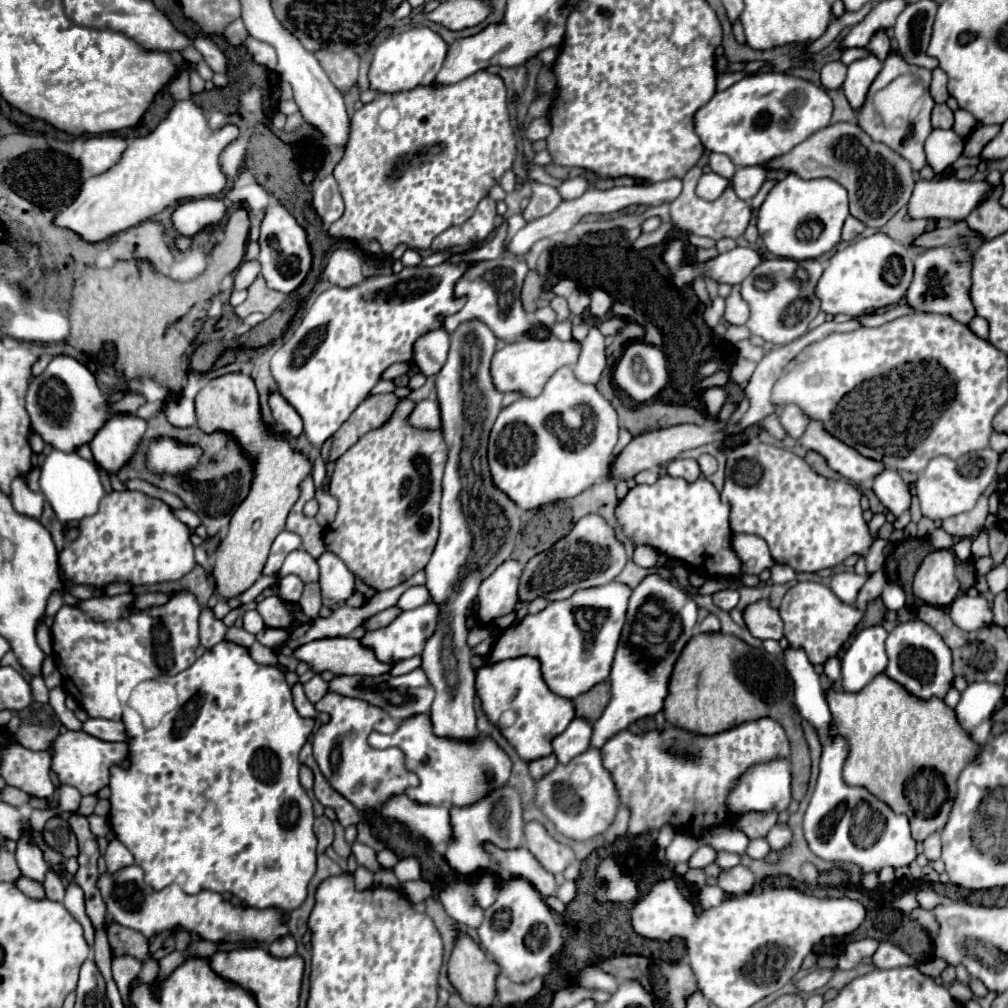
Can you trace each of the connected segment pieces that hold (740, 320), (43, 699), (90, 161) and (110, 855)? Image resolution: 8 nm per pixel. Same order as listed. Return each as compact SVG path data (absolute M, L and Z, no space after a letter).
M734 285L730 295L726 297L726 309L724 309L724 319L732 325L744 325L750 315L748 303L740 297L740 285Z
M34 677L30 681L30 687L32 687L32 697L36 699L36 702L46 704L47 700L49 700L49 690L44 685L44 679L42 677Z
M94 135L84 141L84 153L80 157L82 165L92 171L92 175L108 171L122 157L128 143L114 135Z
M118 839L110 841L110 845L108 845L106 853L104 853L104 859L106 859L106 867L108 867L110 873L114 873L114 871L118 871L118 869L128 867L128 865L134 863L132 853Z

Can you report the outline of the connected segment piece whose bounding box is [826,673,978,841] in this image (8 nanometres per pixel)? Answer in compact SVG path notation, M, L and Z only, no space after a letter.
M880 673L880 677L874 677L860 693L844 693L844 691L838 691L838 689L828 689L826 691L826 699L828 699L828 705L830 705L830 713L832 713L832 737L844 737L848 741L848 761L844 763L844 781L848 785L860 785L860 787L866 787L874 797L880 797L880 801L884 801L894 813L904 813L908 815L910 819L910 827L912 827L912 837L916 841L922 841L926 839L932 831L940 831L948 819L948 811L950 811L950 803L954 799L954 793L956 793L956 779L960 775L960 771L972 761L972 757L978 755L978 745L968 737L968 733L964 733L964 729L958 725L956 721L956 713L954 709L950 709L942 699L938 697L930 697L928 701L926 699L920 699L920 697L914 697L912 693L908 693L900 683L892 681L886 673Z

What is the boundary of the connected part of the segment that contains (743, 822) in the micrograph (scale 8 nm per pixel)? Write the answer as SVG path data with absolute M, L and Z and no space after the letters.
M748 813L744 817L740 817L738 821L734 821L734 827L746 831L746 835L750 839L756 837L766 837L766 833L770 831L770 827L776 825L776 813L766 813L766 815L758 815L758 813Z

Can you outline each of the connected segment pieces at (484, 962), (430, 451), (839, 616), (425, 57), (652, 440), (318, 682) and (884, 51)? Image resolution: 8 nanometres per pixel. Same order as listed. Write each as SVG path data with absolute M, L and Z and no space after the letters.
M460 933L448 959L448 979L460 997L478 1007L490 1007L496 997L496 977L500 967L490 961L478 943Z
M390 419L382 427L362 435L334 461L330 495L338 499L338 513L336 519L324 529L326 551L336 553L356 577L376 591L392 589L422 571L430 561L438 539L446 455L448 447L440 431L422 431L414 427L390 429Z
M800 581L788 589L784 595L780 609L784 621L784 637L792 647L800 647L806 651L810 663L824 663L828 657L838 655L844 641L856 629L858 621L862 619L862 611L854 605L842 603L830 587L816 583L816 581Z
M412 27L404 33L392 35L374 47L374 59L370 65L370 89L382 93L410 91L418 85L428 85L440 71L446 59L446 41L430 27Z
M708 423L708 425L674 425L674 427L650 431L650 433L634 437L628 443L628 447L610 465L610 471L612 471L614 479L630 479L630 477L634 477L636 473L640 473L644 469L654 469L658 465L666 465L668 461L676 459L682 451L708 445L708 443L712 443L716 439L722 439L724 435L728 435L728 427L720 427L720 423Z
M314 675L306 685L304 685L304 693L306 697L312 701L312 703L318 703L324 693L328 693L328 683L320 677L320 675Z
M882 29L876 31L876 33L872 35L872 39L870 39L870 43L868 43L866 49L872 51L880 61L884 61L886 55L890 53L890 39L888 39L886 31L882 31Z

